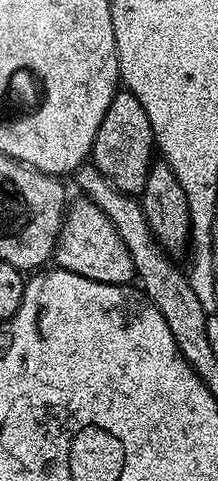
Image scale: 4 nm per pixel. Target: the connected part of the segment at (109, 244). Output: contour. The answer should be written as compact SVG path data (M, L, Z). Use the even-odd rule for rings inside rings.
M86 198L79 199L73 199L64 213L64 224L56 240L55 267L82 274L82 278L90 278L94 282L131 285L136 271L122 234L118 234L114 222L110 222L110 218L106 218L98 206Z

